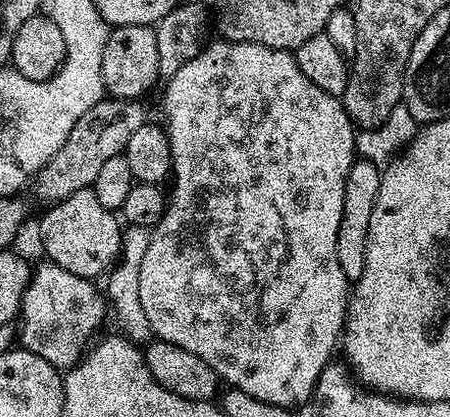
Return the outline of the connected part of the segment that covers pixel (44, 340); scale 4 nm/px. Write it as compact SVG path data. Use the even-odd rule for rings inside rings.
M40 262L23 289L23 323L17 326L17 342L22 349L33 352L33 356L41 356L41 360L49 360L56 370L66 372L83 357L100 333L99 325L103 317L108 317L109 306L92 279L73 276L73 272L65 272L65 268L53 262Z

